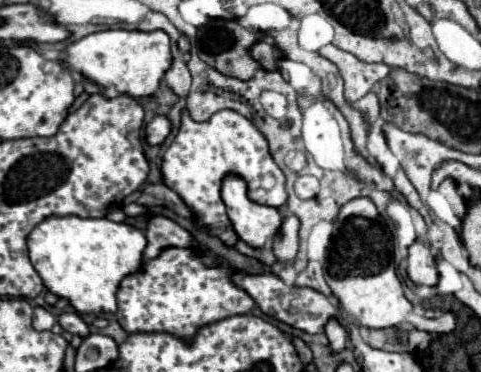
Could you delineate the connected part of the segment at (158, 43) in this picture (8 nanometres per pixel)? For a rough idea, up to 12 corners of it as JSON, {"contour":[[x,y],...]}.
{"contour":[[107,29],[65,47],[63,67],[129,97],[171,65],[163,31]]}

